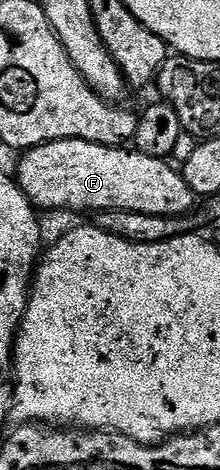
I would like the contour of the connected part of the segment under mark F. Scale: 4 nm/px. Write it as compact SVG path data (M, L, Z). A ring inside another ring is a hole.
M54 140L48 144L39 144L36 148L28 148L20 156L23 157L19 160L18 186L27 195L29 202L39 210L72 208L75 212L83 212L88 208L91 214L112 211L154 216L186 216L197 203L195 192L189 190L178 167L170 168L167 160L158 160L127 146L110 148L104 144L94 144L91 140Z

